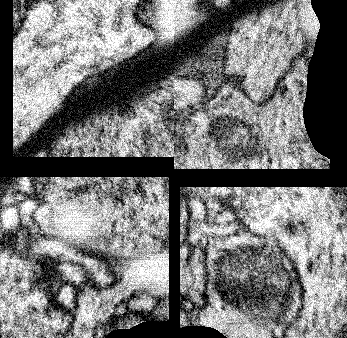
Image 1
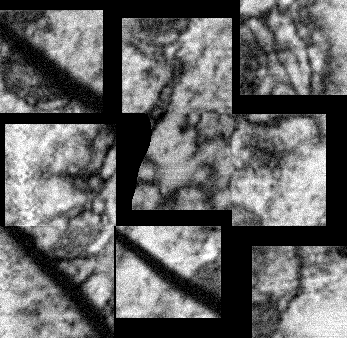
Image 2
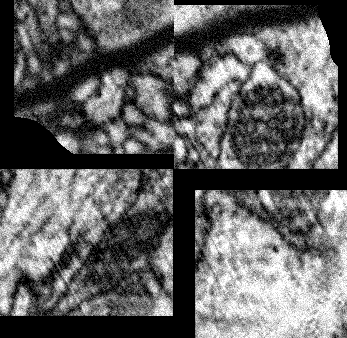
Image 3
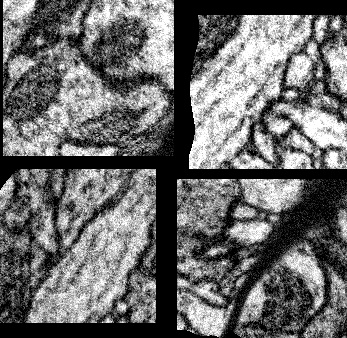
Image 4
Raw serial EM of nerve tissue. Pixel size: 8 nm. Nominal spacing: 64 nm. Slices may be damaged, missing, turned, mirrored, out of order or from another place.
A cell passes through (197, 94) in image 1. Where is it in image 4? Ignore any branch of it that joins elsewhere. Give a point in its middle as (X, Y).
(265, 193)

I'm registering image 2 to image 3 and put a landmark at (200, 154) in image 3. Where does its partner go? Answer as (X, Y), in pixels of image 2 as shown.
(102, 217)

